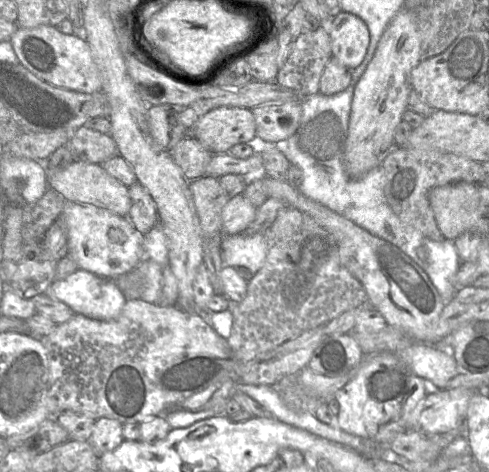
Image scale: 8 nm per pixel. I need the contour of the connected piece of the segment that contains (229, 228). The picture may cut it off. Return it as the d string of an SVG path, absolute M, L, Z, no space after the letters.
M241 195L232 196L222 211L223 237L242 234L256 216L256 208Z

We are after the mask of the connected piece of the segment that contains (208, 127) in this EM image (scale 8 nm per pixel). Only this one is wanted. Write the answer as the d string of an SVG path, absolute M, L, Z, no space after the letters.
M219 107L200 114L195 138L212 154L228 153L240 143L257 142L252 109Z

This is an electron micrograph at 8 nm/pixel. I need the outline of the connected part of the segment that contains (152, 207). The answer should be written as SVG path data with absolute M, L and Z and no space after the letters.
M139 182L129 187L131 206L127 215L137 231L146 235L158 224L157 206L148 190Z

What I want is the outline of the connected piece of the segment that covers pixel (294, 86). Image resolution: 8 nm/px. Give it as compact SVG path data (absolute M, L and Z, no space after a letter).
M327 26L302 32L279 69L275 82L293 90L301 99L314 96L319 93L320 78L331 57Z

